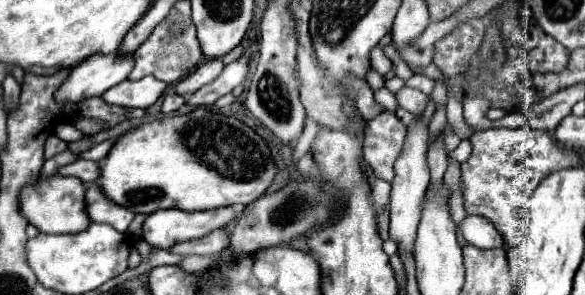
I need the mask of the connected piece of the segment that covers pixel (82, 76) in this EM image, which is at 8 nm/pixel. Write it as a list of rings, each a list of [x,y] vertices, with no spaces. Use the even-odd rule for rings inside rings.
[[[92,55],[76,65],[60,89],[54,93],[58,105],[80,103],[86,97],[102,95],[112,85],[118,85],[132,71],[132,55]]]

